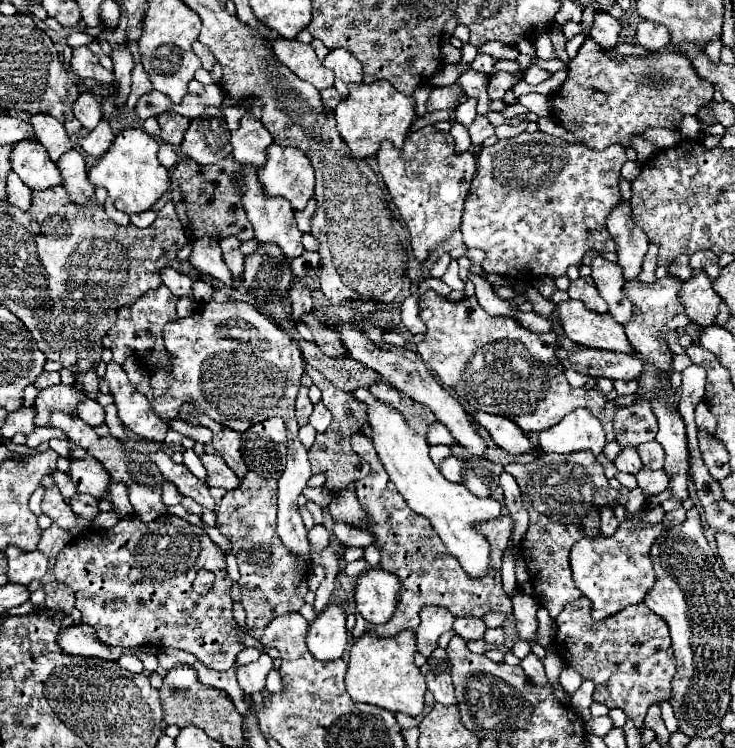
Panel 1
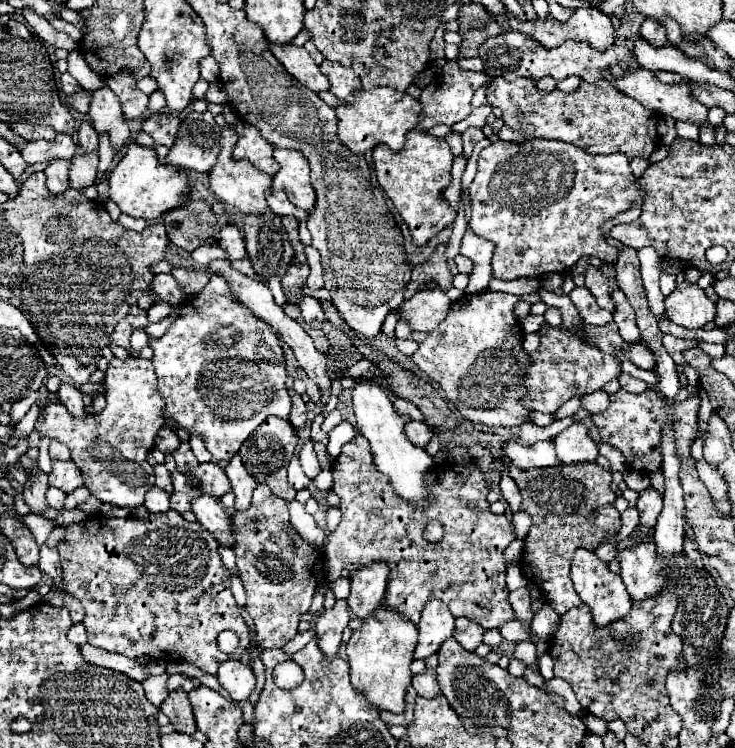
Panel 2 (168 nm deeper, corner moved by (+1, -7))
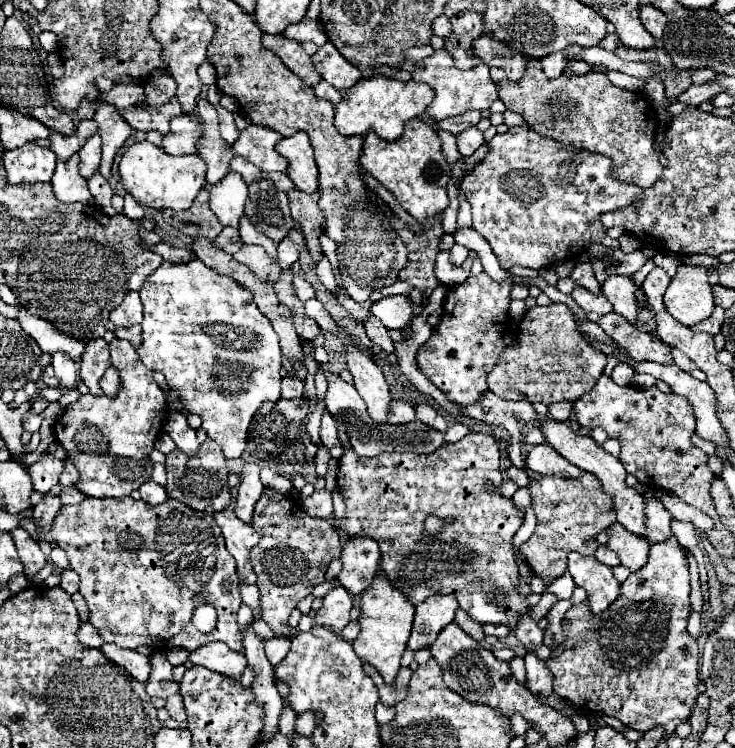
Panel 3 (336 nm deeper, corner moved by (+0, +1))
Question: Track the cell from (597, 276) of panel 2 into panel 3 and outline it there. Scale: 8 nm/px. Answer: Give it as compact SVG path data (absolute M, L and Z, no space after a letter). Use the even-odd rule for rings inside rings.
M585 262L585 264L577 264L577 266L571 270L569 278L571 278L577 286L587 288L591 294L601 294L601 284L597 282L597 278L595 278L593 268L591 268L589 262Z

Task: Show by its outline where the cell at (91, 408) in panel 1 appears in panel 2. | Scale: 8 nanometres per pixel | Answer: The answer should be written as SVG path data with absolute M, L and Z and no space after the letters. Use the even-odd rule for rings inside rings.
M62 380L60 384L60 402L66 406L66 410L70 412L70 416L74 418L88 418L90 414L86 412L86 406L82 402L82 394L74 388L74 384L70 384L68 380Z

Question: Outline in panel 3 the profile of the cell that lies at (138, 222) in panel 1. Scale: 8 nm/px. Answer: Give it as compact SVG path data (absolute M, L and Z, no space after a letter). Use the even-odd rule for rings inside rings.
M125 194L125 208L123 208L123 214L131 220L143 220L145 216L145 208L141 204L135 202L135 198L131 194Z

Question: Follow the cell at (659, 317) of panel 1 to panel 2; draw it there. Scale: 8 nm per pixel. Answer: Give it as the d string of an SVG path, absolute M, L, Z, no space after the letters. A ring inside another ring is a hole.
M614 290L612 300L616 304L614 322L620 328L620 336L628 344L638 344L640 342L640 332L638 332L634 308L630 308L630 302L626 300L622 290Z

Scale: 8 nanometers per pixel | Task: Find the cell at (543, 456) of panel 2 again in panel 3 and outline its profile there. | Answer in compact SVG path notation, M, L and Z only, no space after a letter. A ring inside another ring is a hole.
M539 444L533 446L533 450L529 452L527 460L525 460L527 468L539 474L555 474L559 478L579 478L583 474L581 468L573 466L569 460L565 460L563 456L559 456L549 444Z

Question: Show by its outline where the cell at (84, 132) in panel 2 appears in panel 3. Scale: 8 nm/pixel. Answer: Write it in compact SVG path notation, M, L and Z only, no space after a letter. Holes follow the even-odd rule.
M99 134L91 136L85 142L85 146L79 152L79 158L81 158L79 174L89 180L95 174L95 170L99 168L99 162L101 162L101 136Z

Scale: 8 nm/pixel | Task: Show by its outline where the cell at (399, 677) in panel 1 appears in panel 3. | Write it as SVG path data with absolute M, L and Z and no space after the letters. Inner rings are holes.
M377 572L371 588L367 588L367 592L361 594L361 616L359 616L361 632L353 640L353 650L361 660L375 666L387 684L391 684L397 676L401 654L407 648L407 640L409 640L413 612L415 606L389 584L383 572Z

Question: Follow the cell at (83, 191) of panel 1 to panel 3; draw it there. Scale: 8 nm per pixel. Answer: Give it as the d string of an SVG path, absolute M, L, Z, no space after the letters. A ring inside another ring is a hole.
M25 144L5 154L5 170L11 184L21 182L49 182L55 172L57 156L39 144Z

